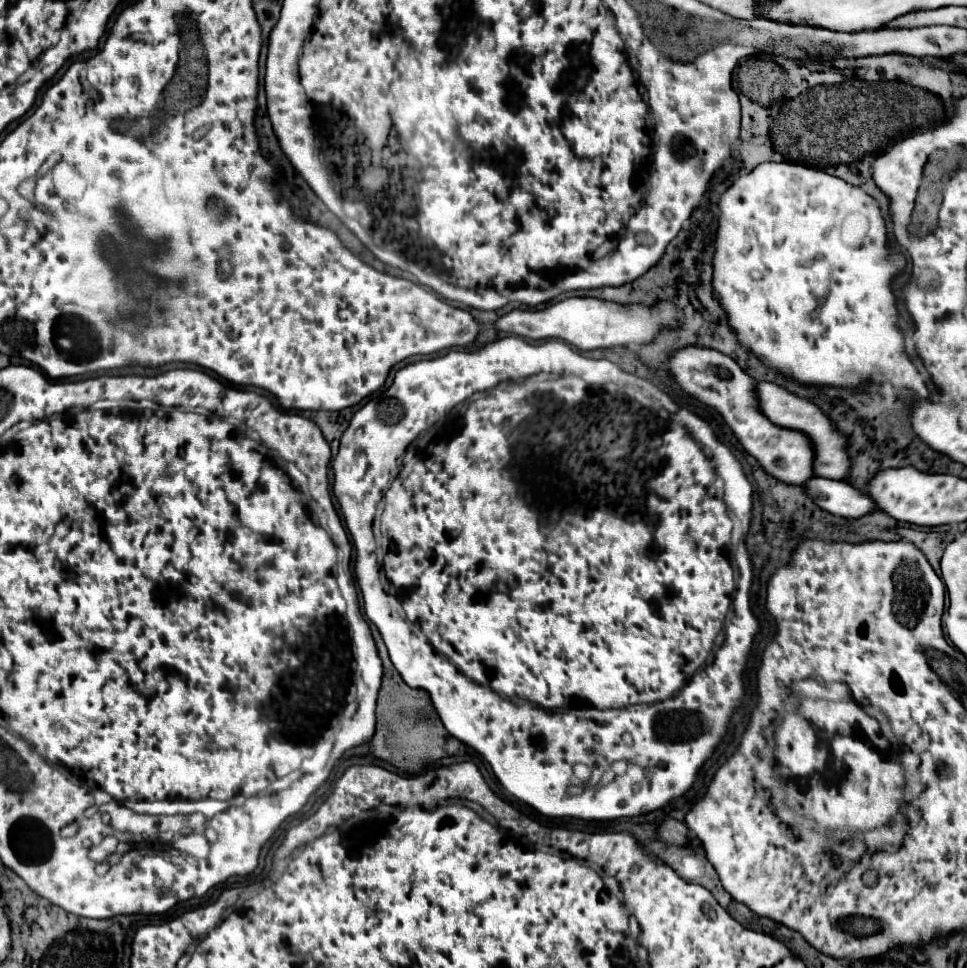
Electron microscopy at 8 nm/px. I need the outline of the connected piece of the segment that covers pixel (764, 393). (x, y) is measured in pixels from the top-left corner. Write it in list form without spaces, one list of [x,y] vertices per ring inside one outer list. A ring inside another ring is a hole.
[[[759,382],[755,386],[755,394],[757,394],[759,410],[769,422],[773,422],[781,428],[797,430],[809,438],[809,442],[813,444],[811,448],[813,448],[813,474],[815,476],[833,478],[833,480],[845,478],[845,474],[849,470],[849,456],[845,454],[845,436],[837,434],[837,430],[833,430],[833,426],[829,426],[829,418],[823,416],[823,412],[815,404],[811,404],[809,400],[799,398],[771,382]]]

